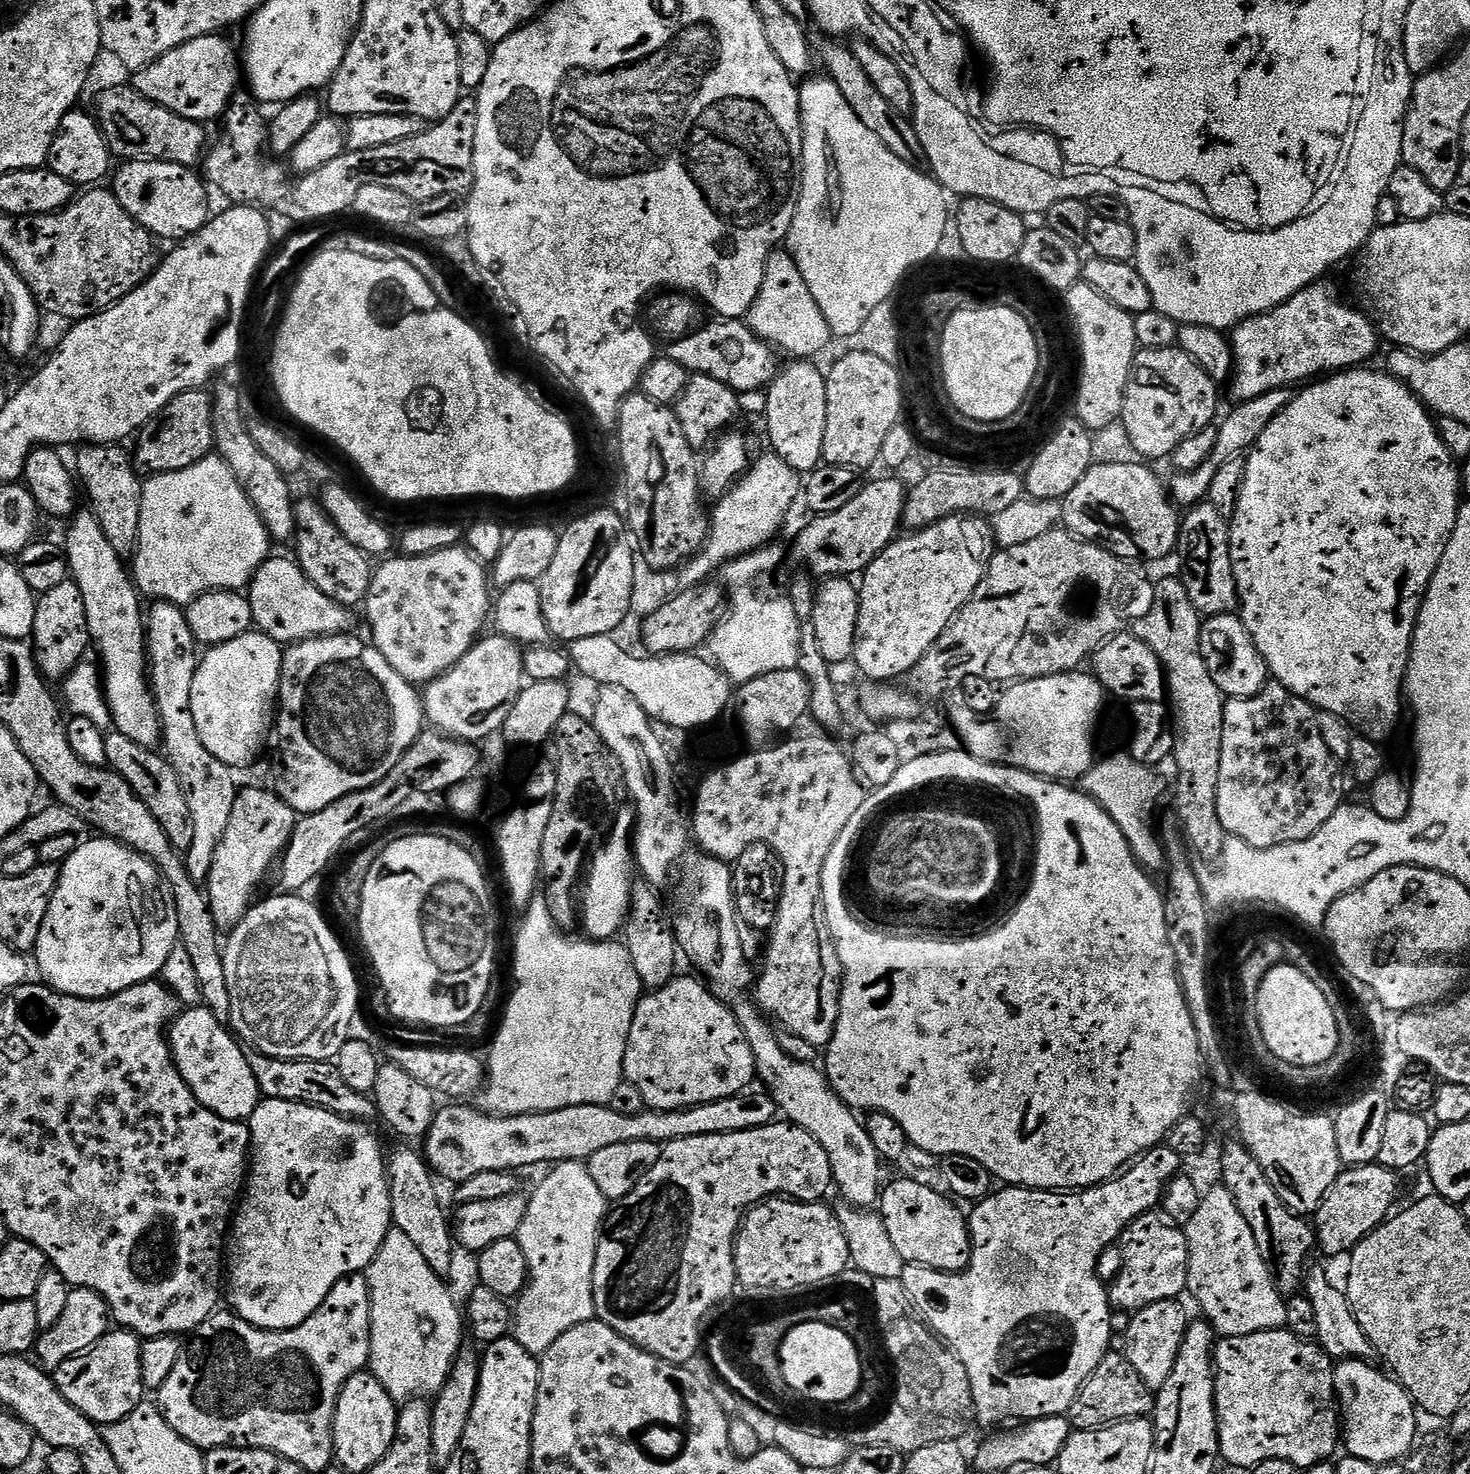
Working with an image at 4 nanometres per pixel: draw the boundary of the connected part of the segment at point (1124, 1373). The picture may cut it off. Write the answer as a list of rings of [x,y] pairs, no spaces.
[[[1109,1352],[1102,1358],[1102,1362],[1098,1362],[1098,1370],[1090,1374],[1078,1398],[1074,1398],[1070,1423],[1073,1429],[1089,1432],[1123,1420],[1142,1420],[1151,1417],[1153,1411],[1153,1389],[1148,1388],[1142,1378],[1138,1378],[1138,1370],[1126,1362],[1124,1355]]]

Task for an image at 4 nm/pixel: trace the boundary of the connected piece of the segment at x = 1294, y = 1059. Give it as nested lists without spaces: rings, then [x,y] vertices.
[[[1291,962],[1277,965],[1262,978],[1256,1008],[1266,1045],[1282,1062],[1296,1067],[1318,1067],[1338,1048],[1338,1022],[1326,1002],[1326,994]]]

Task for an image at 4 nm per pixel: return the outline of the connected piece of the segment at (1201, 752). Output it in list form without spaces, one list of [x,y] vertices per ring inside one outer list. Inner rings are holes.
[[[1183,579],[1164,580],[1155,585],[1155,590],[1156,599],[1152,602],[1152,609],[1136,621],[1134,635],[1146,642],[1146,646],[1150,646],[1164,664],[1170,708],[1174,713],[1174,757],[1176,756],[1176,764],[1180,767],[1180,776],[1184,779],[1184,788],[1188,792],[1208,796],[1205,804],[1190,801],[1188,808],[1180,812],[1180,824],[1184,827],[1184,834],[1192,843],[1193,850],[1201,856],[1200,860],[1216,862],[1223,854],[1226,839],[1222,822],[1218,822],[1215,799],[1212,799],[1218,786],[1226,697],[1218,690],[1214,678],[1210,678],[1210,670],[1200,652],[1202,617],[1194,602],[1190,602],[1190,594],[1186,594]]]

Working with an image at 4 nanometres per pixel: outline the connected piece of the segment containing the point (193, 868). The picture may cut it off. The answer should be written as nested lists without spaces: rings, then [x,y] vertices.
[[[156,602],[146,612],[146,651],[150,665],[150,687],[156,698],[156,709],[160,715],[160,735],[162,752],[170,766],[174,768],[184,787],[186,803],[190,808],[191,821],[194,822],[194,838],[184,856],[184,865],[188,867],[190,878],[203,885],[210,874],[210,862],[214,860],[214,850],[218,850],[218,842],[222,842],[222,833],[230,823],[230,814],[234,811],[234,798],[238,791],[237,773],[226,766],[206,746],[202,746],[202,738],[198,738],[198,726],[194,726],[194,710],[190,710],[190,690],[194,686],[196,667],[200,665],[198,645],[194,634],[190,634],[190,622],[185,609],[167,602]]]

